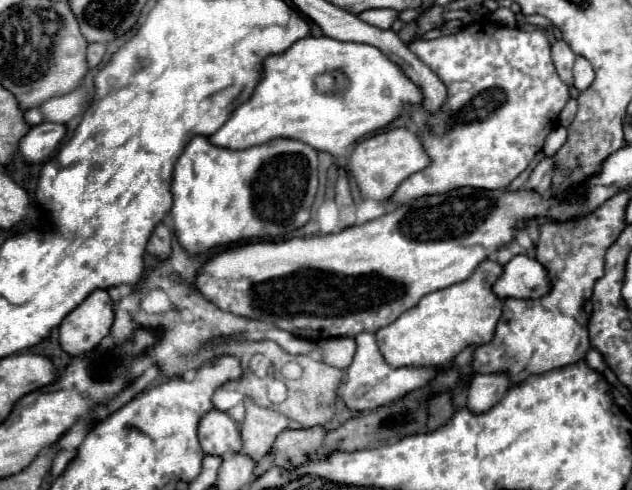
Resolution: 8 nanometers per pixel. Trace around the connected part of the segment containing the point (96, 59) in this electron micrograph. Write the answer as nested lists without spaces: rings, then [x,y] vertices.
[[[91,43],[87,47],[87,63],[89,67],[99,67],[99,63],[103,61],[105,55],[105,45],[103,43]]]

